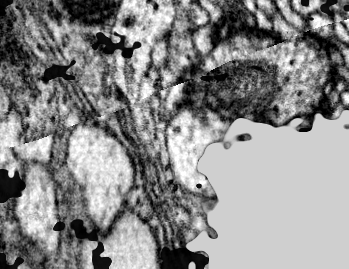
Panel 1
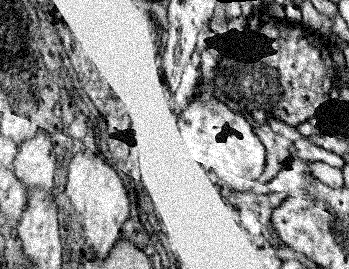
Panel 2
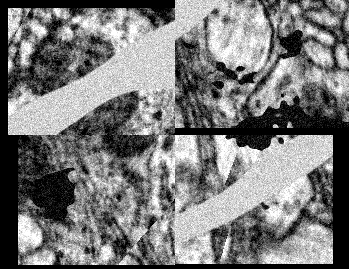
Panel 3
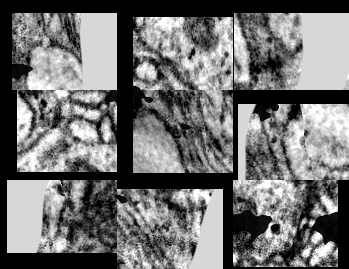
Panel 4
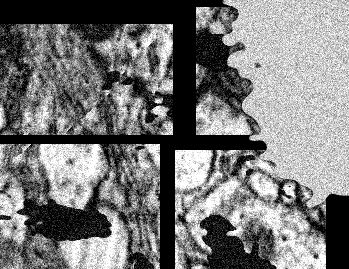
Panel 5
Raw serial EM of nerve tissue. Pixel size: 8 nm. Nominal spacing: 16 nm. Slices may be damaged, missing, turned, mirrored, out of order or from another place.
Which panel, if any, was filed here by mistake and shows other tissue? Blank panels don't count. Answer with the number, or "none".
none

